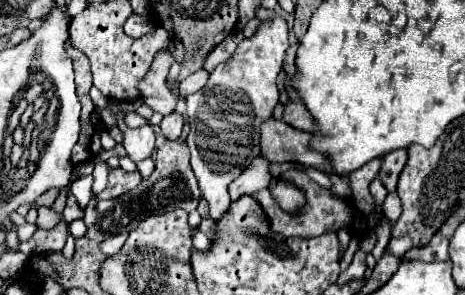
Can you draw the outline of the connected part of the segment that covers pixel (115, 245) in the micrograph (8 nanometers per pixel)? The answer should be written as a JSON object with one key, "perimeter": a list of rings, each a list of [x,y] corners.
{"perimeter":[[[126,233],[116,235],[116,237],[112,237],[112,239],[106,239],[106,241],[102,243],[102,253],[106,253],[106,255],[114,255],[114,253],[118,253],[118,251],[124,247],[126,239],[128,239]]]}

